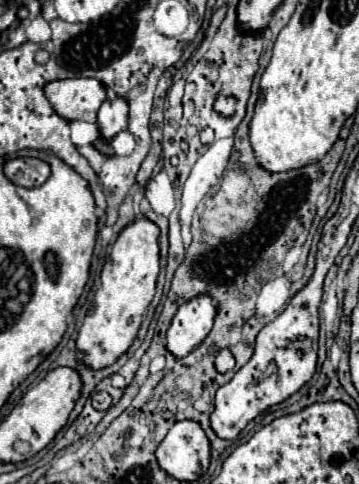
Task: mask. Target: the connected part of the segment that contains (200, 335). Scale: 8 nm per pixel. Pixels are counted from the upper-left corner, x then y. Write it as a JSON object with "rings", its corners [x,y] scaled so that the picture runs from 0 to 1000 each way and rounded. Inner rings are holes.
{"rings":[[[552,610],[518,622],[485,651],[468,680],[468,725],[490,738],[518,738],[552,717],[591,680],[602,630],[585,610]]]}

